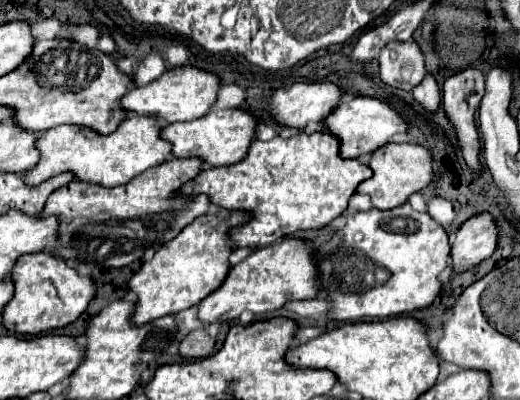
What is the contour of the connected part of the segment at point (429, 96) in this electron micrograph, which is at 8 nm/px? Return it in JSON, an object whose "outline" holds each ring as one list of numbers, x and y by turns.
{"outline":[[430,74,424,76,424,80,412,90,412,94,414,94,414,100,420,106,424,106,428,112,438,110,438,106,440,106,440,88]]}

